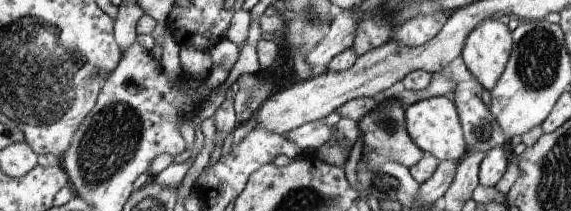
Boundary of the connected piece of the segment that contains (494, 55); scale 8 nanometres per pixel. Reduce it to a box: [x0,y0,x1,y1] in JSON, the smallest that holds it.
[461,20,513,92]

